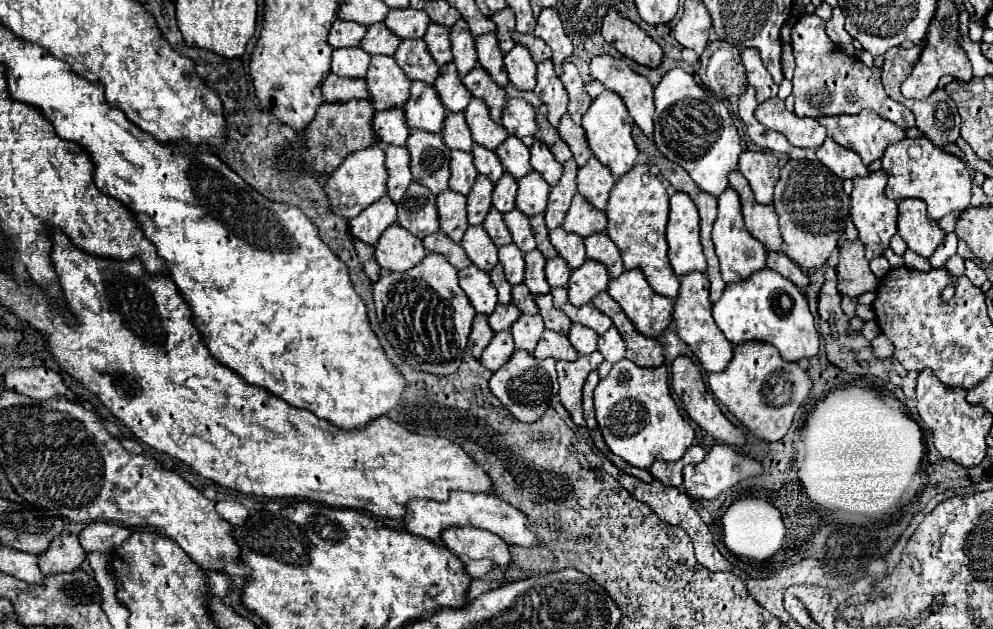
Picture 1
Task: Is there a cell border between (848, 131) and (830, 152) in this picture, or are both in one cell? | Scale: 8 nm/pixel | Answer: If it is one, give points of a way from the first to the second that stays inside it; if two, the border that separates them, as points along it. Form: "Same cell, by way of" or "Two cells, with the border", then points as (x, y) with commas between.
Two cells, with the border (828, 136), (833, 138), (834, 142), (839, 143), (839, 145), (857, 151), (861, 156), (862, 162), (869, 166)

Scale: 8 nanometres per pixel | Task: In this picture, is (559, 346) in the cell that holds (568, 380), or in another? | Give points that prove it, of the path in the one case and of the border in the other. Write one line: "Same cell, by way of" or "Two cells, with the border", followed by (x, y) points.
Two cells, with the border (556, 361), (565, 360), (573, 362), (576, 361), (580, 356)

